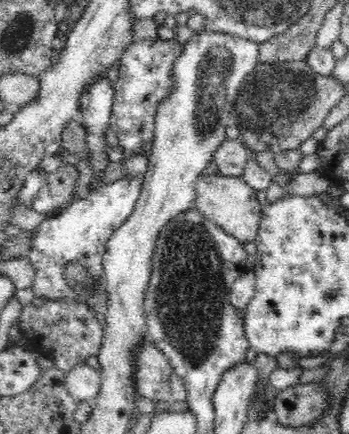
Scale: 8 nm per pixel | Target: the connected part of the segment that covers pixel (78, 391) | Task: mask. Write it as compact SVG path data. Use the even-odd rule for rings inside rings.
M86 363L77 364L66 375L66 390L77 402L93 402L101 386L101 372Z

